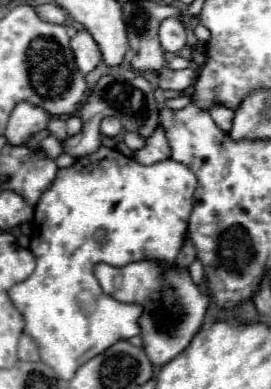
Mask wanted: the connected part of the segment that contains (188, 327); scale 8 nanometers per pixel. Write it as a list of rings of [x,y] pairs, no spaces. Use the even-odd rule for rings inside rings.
[[[139,260],[121,268],[97,264],[95,276],[105,294],[113,296],[119,302],[137,304],[143,308],[143,314],[139,318],[139,336],[143,340],[143,350],[153,366],[167,364],[189,346],[189,342],[201,328],[207,306],[211,302],[209,294],[193,282],[189,268],[179,268],[177,264],[159,260]]]

